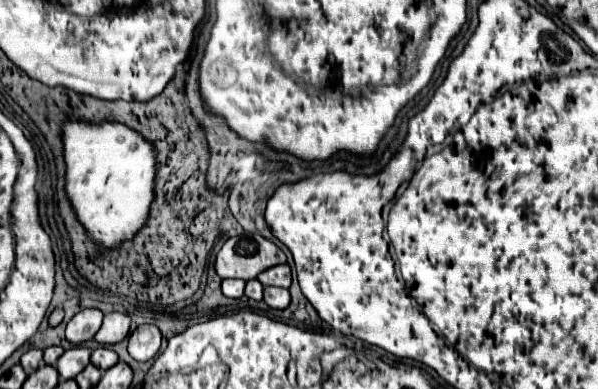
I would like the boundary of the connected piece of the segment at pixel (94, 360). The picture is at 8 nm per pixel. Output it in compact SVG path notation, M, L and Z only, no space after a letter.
M95 349L91 353L91 365L95 365L99 371L107 371L117 363L117 353L111 349Z

